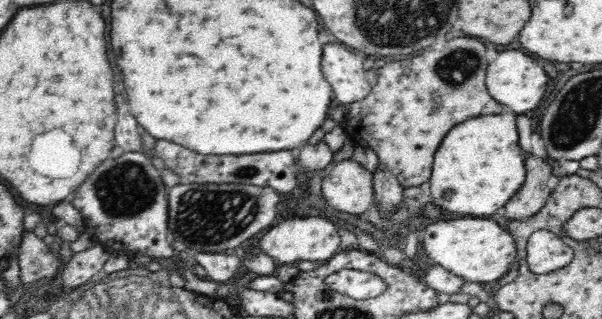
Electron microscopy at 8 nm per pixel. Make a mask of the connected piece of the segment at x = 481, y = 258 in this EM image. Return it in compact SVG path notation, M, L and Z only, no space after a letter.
M450 216L428 225L420 239L423 240L424 252L432 262L465 282L496 283L506 277L508 267L517 258L516 243L512 235L495 220Z

